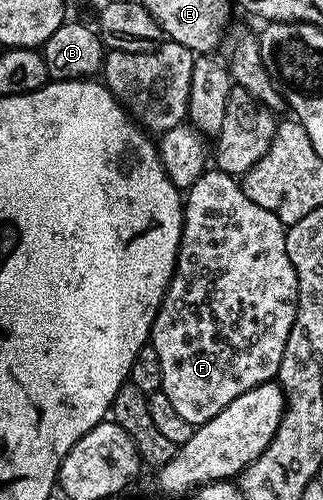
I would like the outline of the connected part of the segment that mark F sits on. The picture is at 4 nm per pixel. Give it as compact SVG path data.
M209 169L194 181L194 185L187 188L184 205L184 228L180 234L180 248L176 258L176 268L168 288L160 302L158 313L154 317L154 325L150 336L150 345L158 353L158 361L162 364L162 385L160 390L170 397L174 409L186 421L199 425L218 417L234 397L242 397L250 389L254 389L263 383L271 383L279 376L282 365L282 353L286 349L286 341L290 337L290 329L294 325L296 316L296 298L298 297L298 281L296 270L286 253L286 227L278 221L270 209L262 209L262 205L254 205L250 197L246 197L243 186L238 182L237 176L228 175L225 171Z

